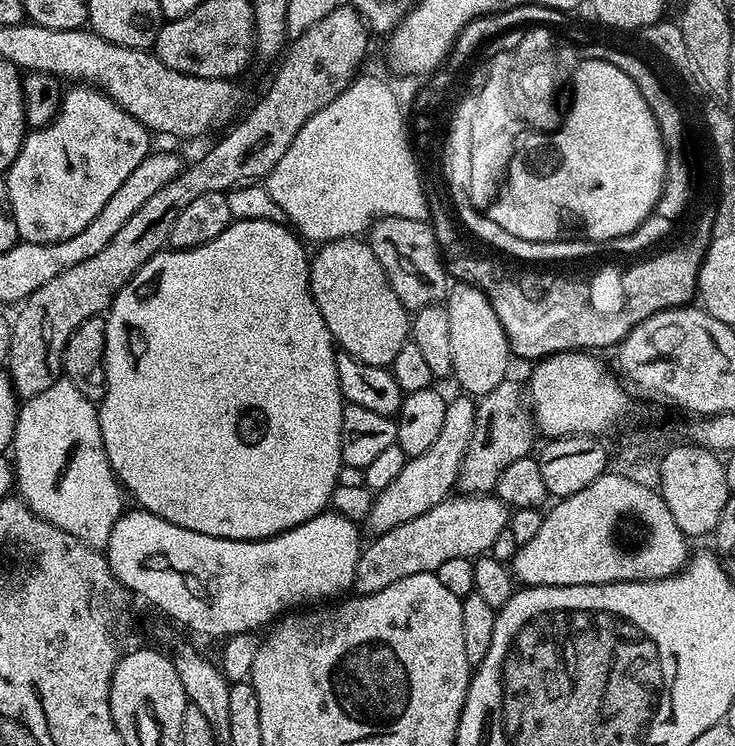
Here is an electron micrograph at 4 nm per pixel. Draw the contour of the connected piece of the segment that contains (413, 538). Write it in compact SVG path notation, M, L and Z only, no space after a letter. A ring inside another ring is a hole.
M494 494L453 495L426 510L426 514L418 514L418 518L410 518L410 522L394 526L394 530L379 533L376 541L360 553L355 591L361 596L378 594L378 590L386 590L386 586L394 586L394 582L402 582L402 578L410 578L410 574L436 573L438 566L450 558L472 560L491 553L498 534L508 527L509 519L508 505Z

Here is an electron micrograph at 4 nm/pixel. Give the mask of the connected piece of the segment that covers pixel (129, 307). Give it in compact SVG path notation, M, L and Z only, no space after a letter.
M235 220L214 242L206 242L197 248L177 248L165 250L154 254L150 262L146 262L136 271L134 278L122 286L122 290L114 298L114 302L108 308L104 325L106 326L106 350L104 351L104 399L99 401L100 429L102 430L102 442L106 454L110 458L110 466L116 472L116 479L120 481L123 491L129 497L137 500L139 507L150 514L158 514L158 518L166 518L166 522L174 522L174 526L182 526L186 530L198 530L198 534L210 534L214 538L226 538L227 540L265 540L271 536L296 528L302 522L319 516L329 507L332 492L341 479L340 447L342 446L342 414L344 413L345 398L340 393L338 386L338 366L336 365L337 345L334 343L330 330L322 318L322 314L316 305L316 299L312 296L310 283L310 252L307 252L305 241L287 223L278 221L250 221Z

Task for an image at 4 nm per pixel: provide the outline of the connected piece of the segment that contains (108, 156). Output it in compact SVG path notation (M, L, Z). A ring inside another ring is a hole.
M72 86L60 98L60 109L54 119L44 128L33 128L25 135L18 158L6 169L8 197L18 226L20 240L26 244L53 244L86 230L102 206L114 195L114 190L134 174L134 169L148 156L150 133L122 106L118 106L98 88Z

